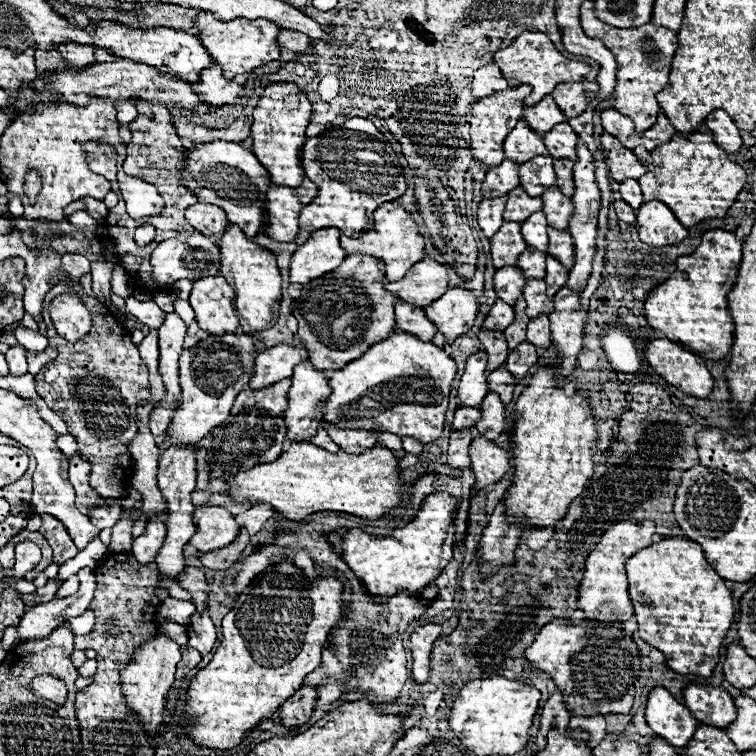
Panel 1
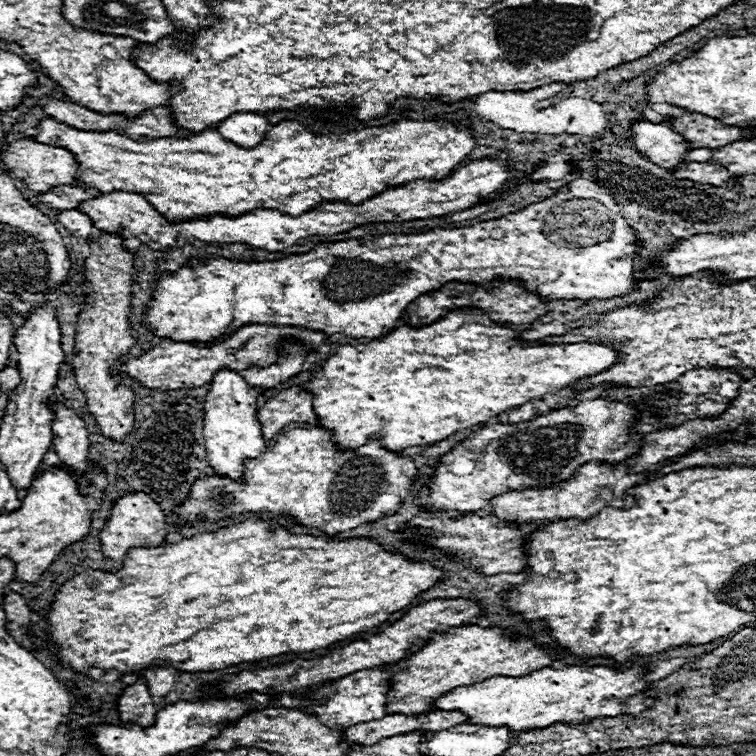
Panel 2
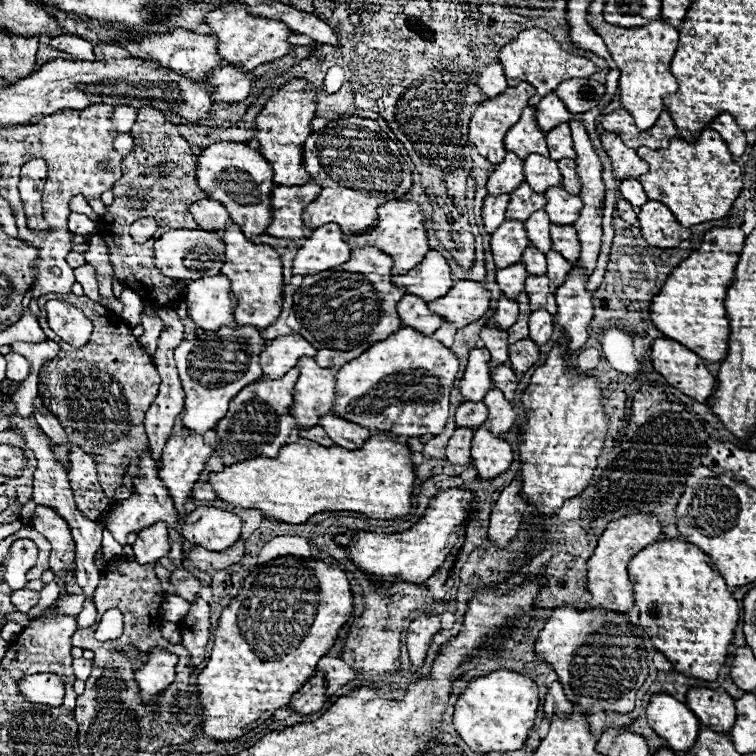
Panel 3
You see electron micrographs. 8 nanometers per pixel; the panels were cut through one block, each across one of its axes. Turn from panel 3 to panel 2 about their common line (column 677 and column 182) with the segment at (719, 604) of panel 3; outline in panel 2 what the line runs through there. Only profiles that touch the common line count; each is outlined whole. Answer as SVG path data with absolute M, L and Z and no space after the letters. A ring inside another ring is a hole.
M274 518L272 520L244 520L232 526L216 528L214 532L202 532L192 538L184 538L178 544L162 544L156 548L132 548L128 558L124 560L124 568L116 574L102 572L102 570L86 570L58 590L50 614L48 614L48 636L58 646L58 656L62 662L76 672L86 674L88 666L98 666L102 670L118 670L122 674L140 672L148 666L174 666L182 672L202 672L202 670L224 670L228 666L240 662L254 662L272 658L276 654L290 654L290 652L306 652L306 650L320 650L328 648L332 642L344 640L352 634L366 632L378 628L386 622L394 612L406 608L416 596L432 588L442 580L442 570L432 560L414 560L406 558L400 552L384 550L384 544L372 538L344 538L338 540L336 536L312 536L312 534L290 534L284 526L280 526Z

